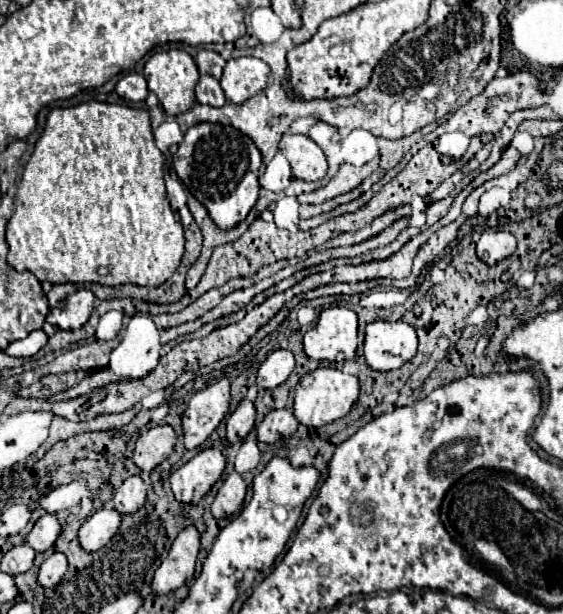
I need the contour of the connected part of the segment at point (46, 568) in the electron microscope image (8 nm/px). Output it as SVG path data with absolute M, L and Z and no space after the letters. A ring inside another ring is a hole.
M52 553L40 567L40 573L38 573L38 583L42 587L56 587L64 573L66 573L66 567L68 567L68 561L66 561L66 555L64 553Z

